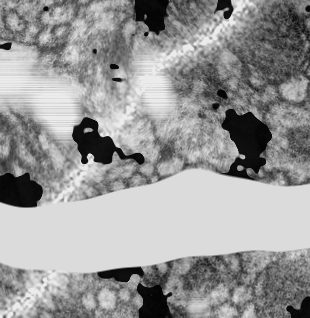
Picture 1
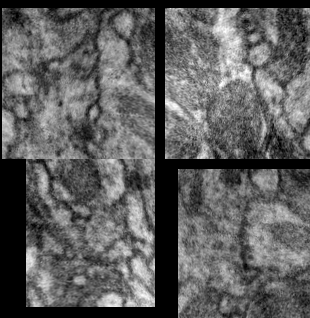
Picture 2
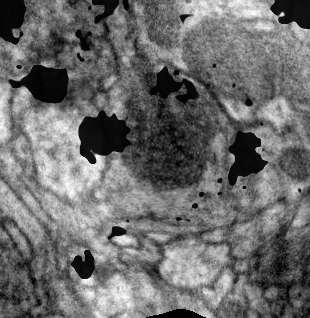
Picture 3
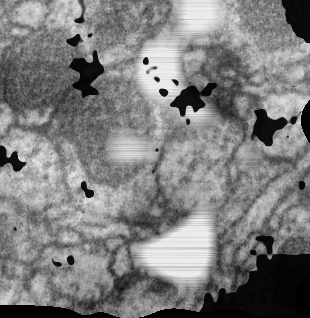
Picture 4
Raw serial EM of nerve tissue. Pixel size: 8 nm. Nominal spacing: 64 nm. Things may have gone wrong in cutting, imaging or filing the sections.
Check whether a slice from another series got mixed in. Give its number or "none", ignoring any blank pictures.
none

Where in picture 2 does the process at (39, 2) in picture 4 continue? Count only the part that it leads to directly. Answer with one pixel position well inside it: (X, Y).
(270, 90)

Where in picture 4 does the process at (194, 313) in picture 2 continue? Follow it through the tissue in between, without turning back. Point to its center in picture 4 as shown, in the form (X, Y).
(84, 271)

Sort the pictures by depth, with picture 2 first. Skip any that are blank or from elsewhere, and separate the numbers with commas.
2, 1, 3, 4

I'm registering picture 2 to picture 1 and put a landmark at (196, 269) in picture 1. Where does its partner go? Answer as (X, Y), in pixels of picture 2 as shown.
(191, 310)

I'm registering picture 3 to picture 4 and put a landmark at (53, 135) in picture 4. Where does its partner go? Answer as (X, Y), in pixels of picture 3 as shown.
(228, 132)

